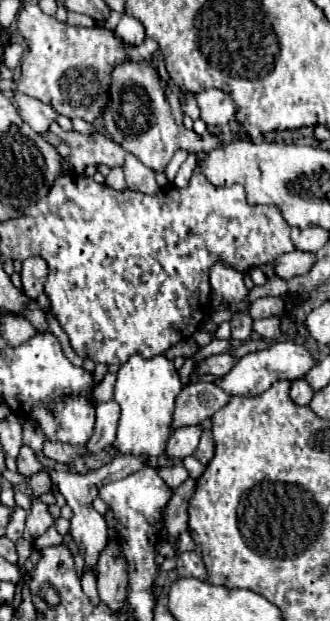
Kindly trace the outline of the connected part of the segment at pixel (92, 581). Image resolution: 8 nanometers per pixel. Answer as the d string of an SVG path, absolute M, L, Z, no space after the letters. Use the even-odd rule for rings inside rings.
M84 569L84 575L82 575L82 589L84 593L92 599L92 603L96 605L98 603L98 591L96 591L96 577L94 575L88 575L88 569Z

